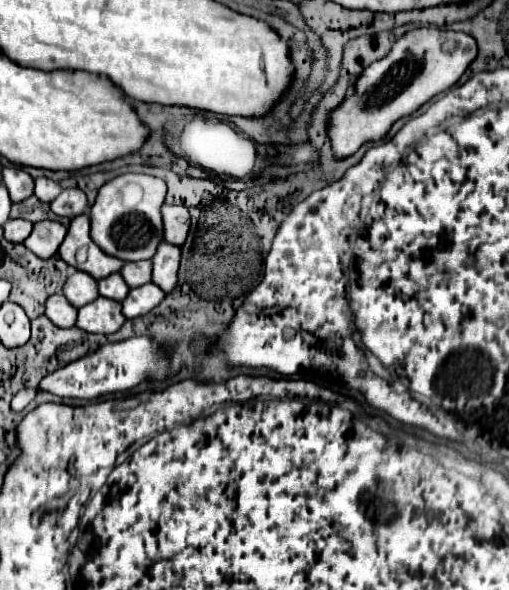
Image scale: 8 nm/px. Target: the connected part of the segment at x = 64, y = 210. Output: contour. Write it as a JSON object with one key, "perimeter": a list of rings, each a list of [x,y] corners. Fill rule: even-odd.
{"perimeter":[[[64,189],[52,203],[50,209],[58,215],[58,217],[68,217],[74,219],[78,215],[84,215],[88,207],[86,195],[80,189]]]}

